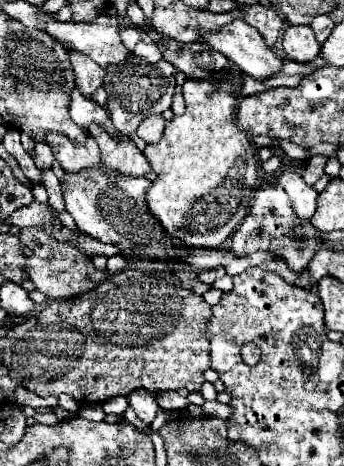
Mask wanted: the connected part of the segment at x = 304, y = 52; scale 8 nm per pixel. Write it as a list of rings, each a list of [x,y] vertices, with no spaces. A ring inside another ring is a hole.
[[[289,26],[283,34],[283,50],[295,62],[311,62],[321,46],[309,26]]]

